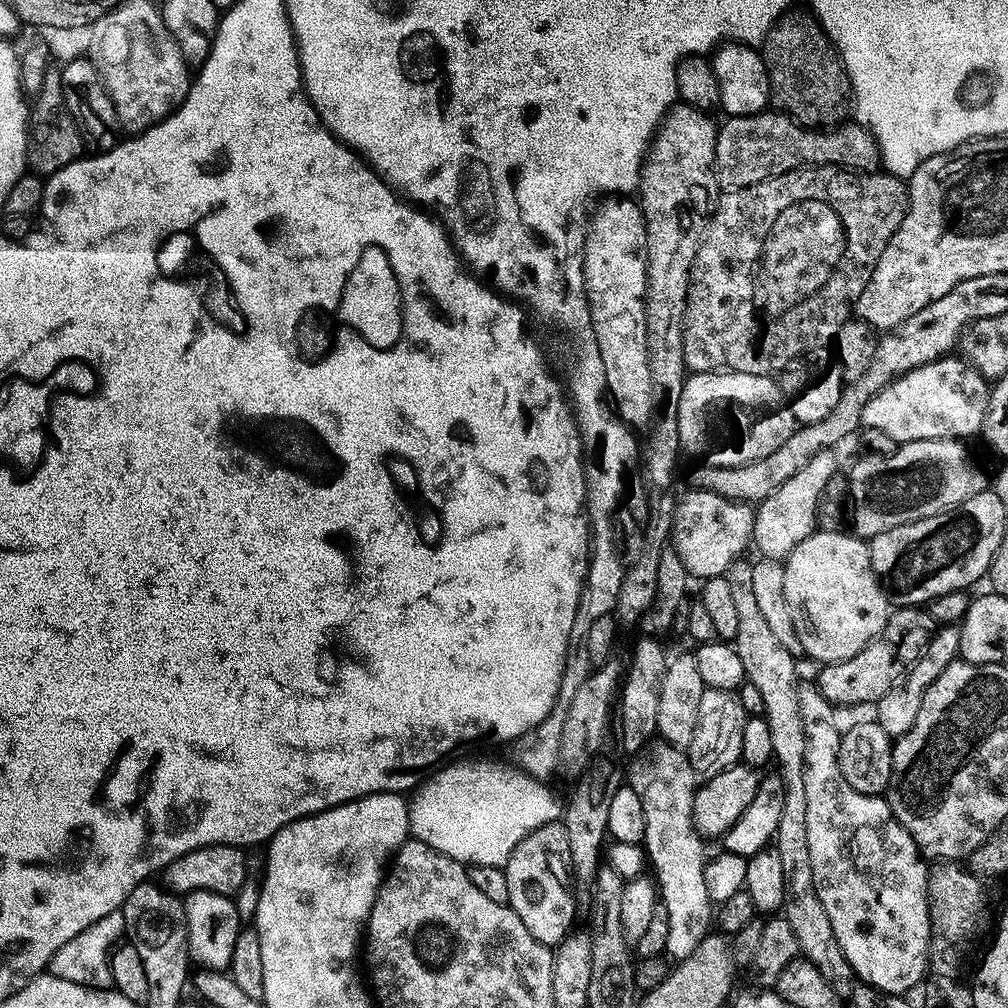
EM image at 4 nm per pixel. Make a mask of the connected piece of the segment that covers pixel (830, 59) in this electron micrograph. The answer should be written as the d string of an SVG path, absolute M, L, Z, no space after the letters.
M788 14L780 19L762 45L763 60L772 92L771 103L775 111L783 112L803 128L824 130L829 126L839 125L847 117L844 115L847 112L849 115L850 112L850 81L844 61L841 60L832 39L824 33L824 28L815 19L803 20L800 16L792 15Z

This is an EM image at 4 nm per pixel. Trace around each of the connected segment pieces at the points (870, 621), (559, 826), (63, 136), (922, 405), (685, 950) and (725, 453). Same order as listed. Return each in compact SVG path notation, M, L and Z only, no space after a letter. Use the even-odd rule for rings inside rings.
M818 530L810 538L806 538L784 564L786 602L794 617L794 630L798 630L798 638L805 653L809 657L812 655L820 666L841 664L854 658L854 654L862 654L862 650L866 650L866 646L870 646L870 642L874 642L882 634L890 615L890 596L876 577L871 547L859 536L845 532Z
M564 823L547 824L534 830L534 834L530 834L520 843L518 850L514 850L506 871L510 882L510 907L516 911L518 918L522 918L522 922L526 922L526 930L530 930L530 934L534 934L538 942L553 950L559 948L560 943L573 931L572 922L576 918L576 912L578 913L572 874L570 834Z
M50 70L45 74L45 84L30 108L28 126L28 167L41 178L51 178L85 155L86 145L80 131L74 126L64 104L64 83L60 72Z
M952 359L935 360L932 364L915 368L913 372L907 372L900 380L893 382L889 388L879 392L866 406L863 427L873 428L874 431L889 436L894 442L893 445L896 446L923 440L967 441L968 436L979 437L983 430L983 420L987 416L989 381L963 359L960 359L961 361Z
M654 742L649 743L647 746L641 748L639 752L635 753L635 755L631 757L632 769L630 769L629 772L627 769L626 776L627 776L627 779L628 779L628 776L630 779L632 779L632 780L629 780L630 786L634 790L634 794L638 794L638 798L642 802L642 810L646 810L646 838L644 839L643 847L647 851L647 859L650 861L651 871L652 872L653 870L656 871L656 876L654 875L654 880L655 880L655 883L658 885L659 899L666 906L666 914L670 914L670 940L668 942L667 955L671 957L673 961L679 962L679 961L685 960L686 958L690 958L694 954L694 950L698 950L698 946L704 941L704 937L709 935L711 928L708 928L708 927L710 927L711 924L713 927L713 924L714 924L714 905L713 905L712 899L710 898L710 894L708 893L708 887L706 886L706 874L704 873L704 869L706 867L706 855L704 856L704 847L706 847L706 844L705 844L705 841L701 838L701 836L696 833L696 827L694 826L694 822L692 821L692 815L694 814L694 798L696 797L696 789L698 787L698 777L696 775L696 771L694 771L694 769L692 768L692 763L688 761L687 755L685 755L685 753L681 751L681 749L675 748L673 744L665 744L663 742L655 742L655 743L656 744L654 744Z
M701 372L689 375L680 399L680 443L683 451L701 456L705 465L713 468L745 468L747 464L770 458L796 431L789 401L783 387L771 376L755 376L741 372Z

